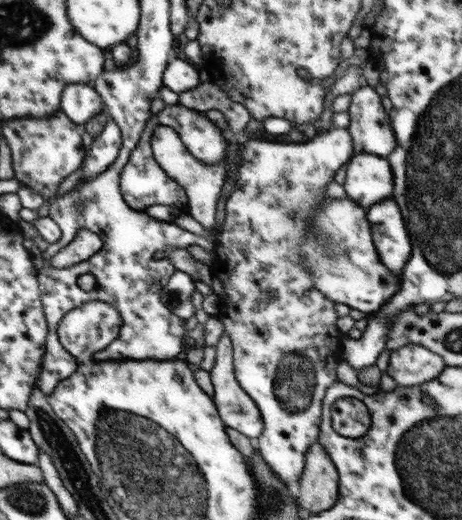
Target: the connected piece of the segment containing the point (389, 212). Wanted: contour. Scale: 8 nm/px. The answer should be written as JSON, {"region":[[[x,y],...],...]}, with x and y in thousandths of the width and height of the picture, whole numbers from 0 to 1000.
{"region":[[[829,385],[790,404],[823,502],[848,525],[868,531],[887,498],[892,473],[857,385]]]}

